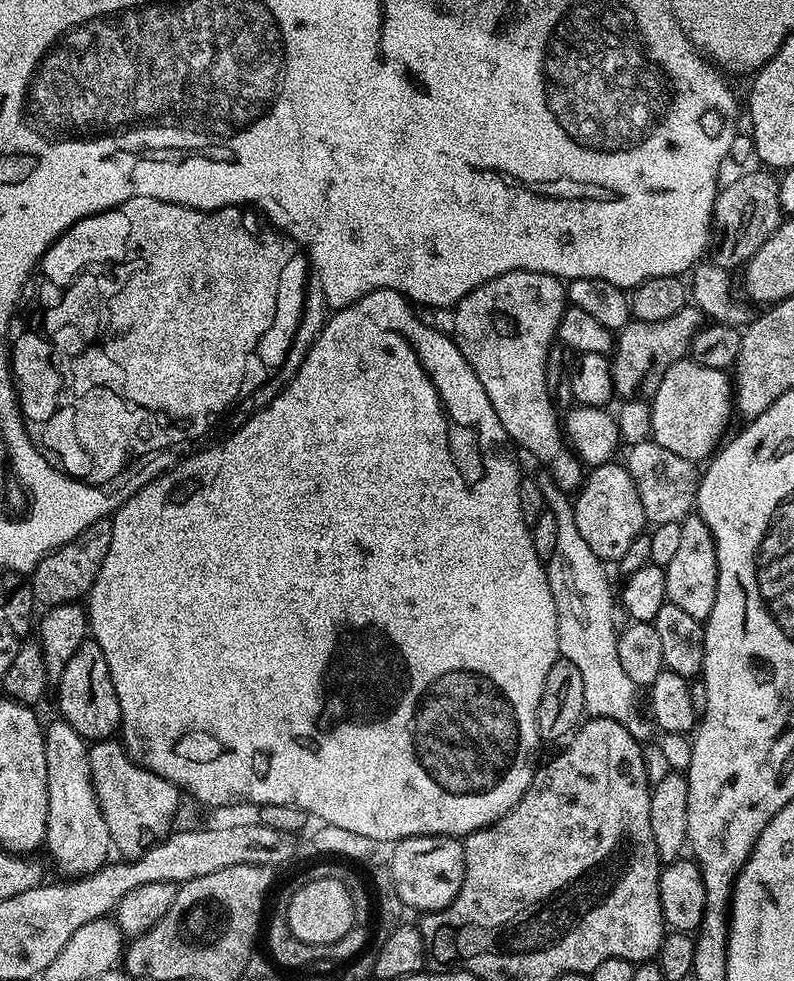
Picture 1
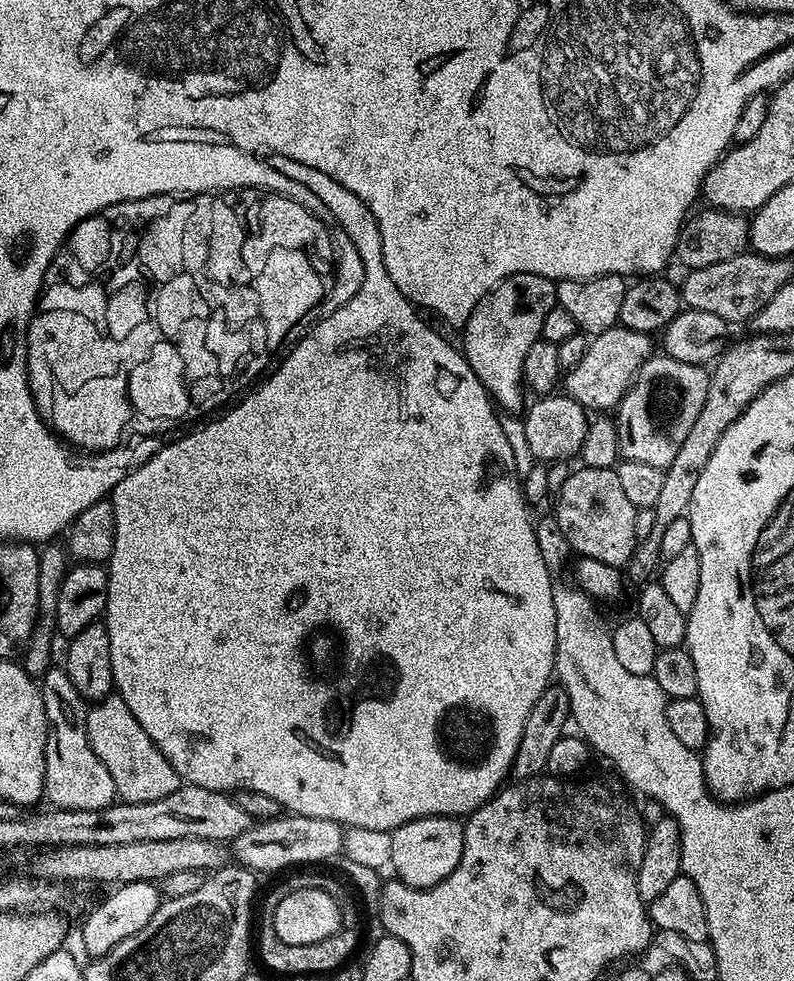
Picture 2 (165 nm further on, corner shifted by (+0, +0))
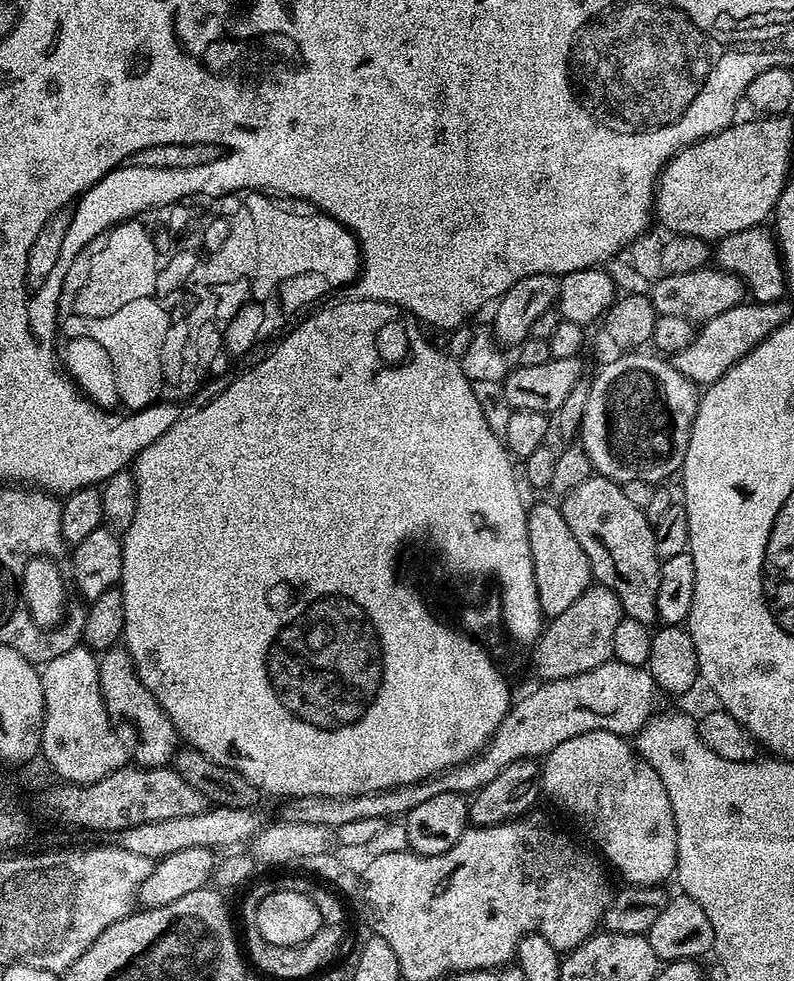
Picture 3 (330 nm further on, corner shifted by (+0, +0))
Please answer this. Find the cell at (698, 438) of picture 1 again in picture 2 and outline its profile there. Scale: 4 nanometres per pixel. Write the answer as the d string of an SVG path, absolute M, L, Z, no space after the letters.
M653 354L637 370L627 394L614 412L621 457L662 469L674 462L678 446L686 442L686 434L690 434L690 426L694 426L702 410L702 402L706 402L709 375L707 367Z

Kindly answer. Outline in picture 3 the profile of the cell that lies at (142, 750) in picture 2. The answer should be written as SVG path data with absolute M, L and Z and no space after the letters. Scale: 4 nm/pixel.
M122 646L108 648L102 652L99 662L98 682L108 716L121 729L129 728L130 731L136 732L136 741L131 741L130 744L131 759L142 768L162 768L171 765L178 752L176 727L174 722L170 722L162 706L158 706L154 694L150 694L150 690L142 686L128 651Z

